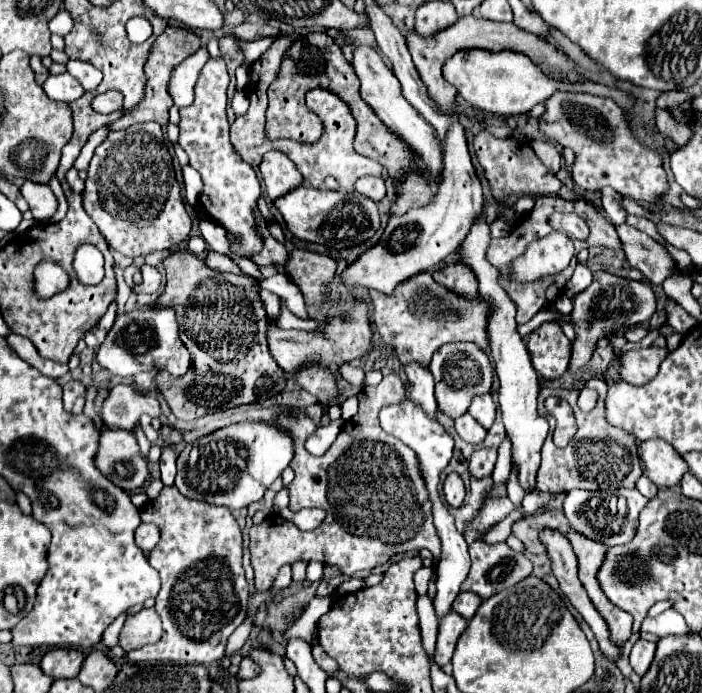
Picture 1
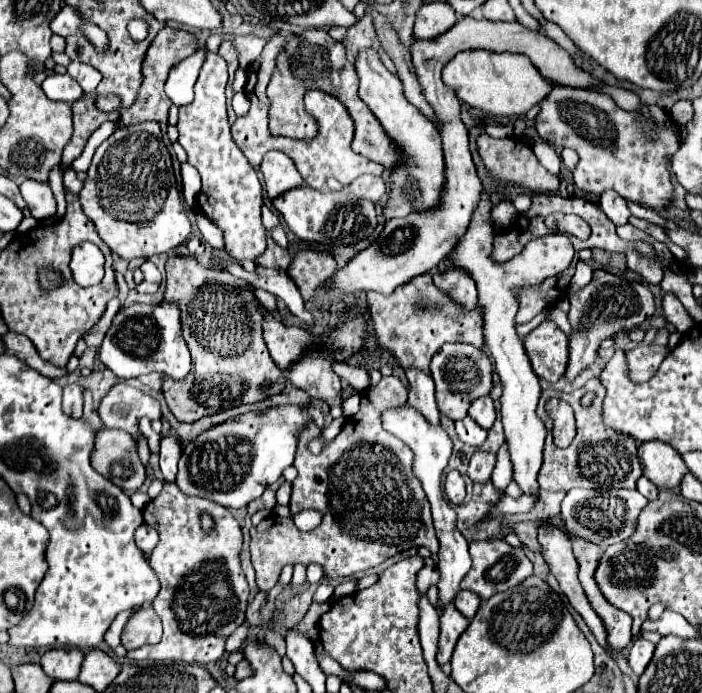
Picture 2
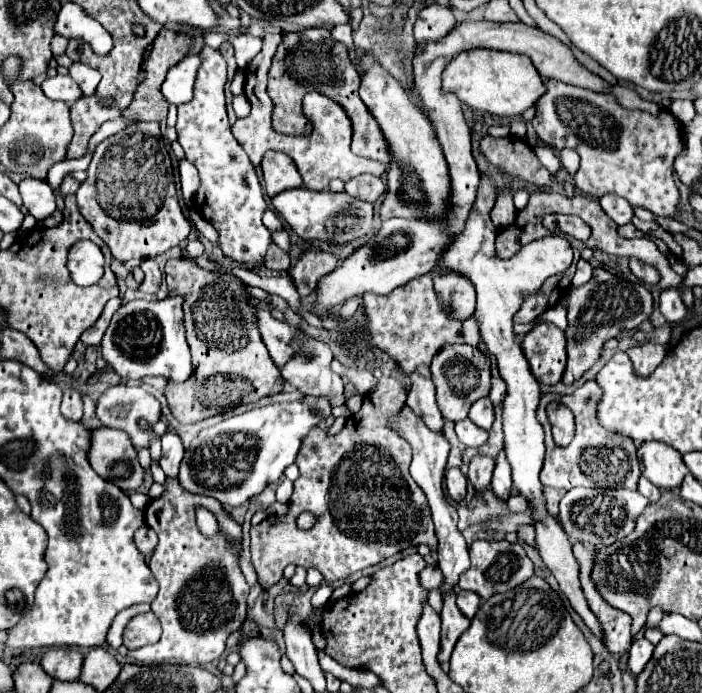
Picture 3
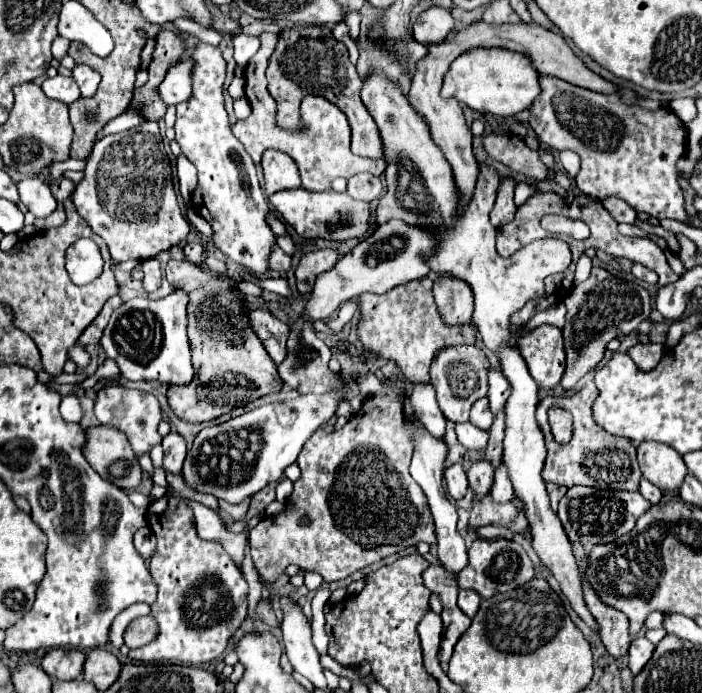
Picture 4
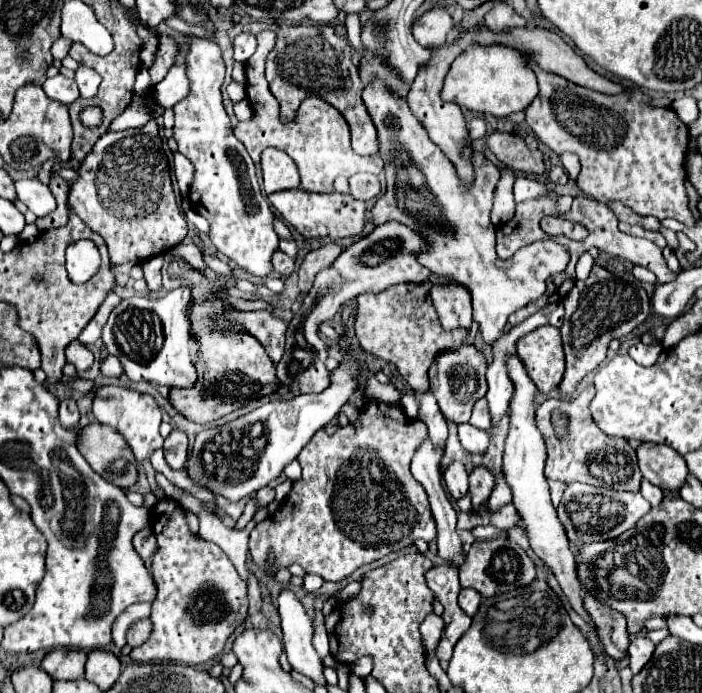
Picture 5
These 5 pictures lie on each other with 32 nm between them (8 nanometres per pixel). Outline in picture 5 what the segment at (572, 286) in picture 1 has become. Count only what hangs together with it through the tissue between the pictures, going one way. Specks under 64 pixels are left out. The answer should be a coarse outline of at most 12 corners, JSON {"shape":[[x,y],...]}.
{"shape":[[582,254],[576,264],[576,280],[586,280],[594,258]]}

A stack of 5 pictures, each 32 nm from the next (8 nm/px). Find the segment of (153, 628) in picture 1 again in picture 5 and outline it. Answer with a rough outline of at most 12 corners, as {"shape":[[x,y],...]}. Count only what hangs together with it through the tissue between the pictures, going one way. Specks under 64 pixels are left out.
{"shape":[[142,618],[126,632],[126,644],[142,646],[152,632],[152,620]]}

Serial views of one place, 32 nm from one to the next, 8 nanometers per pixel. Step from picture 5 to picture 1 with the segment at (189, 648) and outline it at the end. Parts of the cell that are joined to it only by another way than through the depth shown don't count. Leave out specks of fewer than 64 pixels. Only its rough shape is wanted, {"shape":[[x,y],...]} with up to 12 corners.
{"shape":[[176,486],[140,508],[162,538],[164,634],[130,662],[210,664],[244,622],[242,532]]}

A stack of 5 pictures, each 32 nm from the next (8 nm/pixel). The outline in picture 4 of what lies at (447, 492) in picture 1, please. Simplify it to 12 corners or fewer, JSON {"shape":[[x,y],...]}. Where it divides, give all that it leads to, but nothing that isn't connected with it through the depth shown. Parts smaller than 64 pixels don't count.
{"shape":[[460,464],[446,468],[446,488],[454,500],[464,498],[468,478]]}

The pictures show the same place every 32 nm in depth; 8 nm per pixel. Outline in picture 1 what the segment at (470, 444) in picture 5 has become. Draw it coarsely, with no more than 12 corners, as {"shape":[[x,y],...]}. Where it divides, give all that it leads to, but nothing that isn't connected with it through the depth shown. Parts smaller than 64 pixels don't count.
{"shape":[[470,414],[456,418],[456,432],[470,444],[486,436]]}

